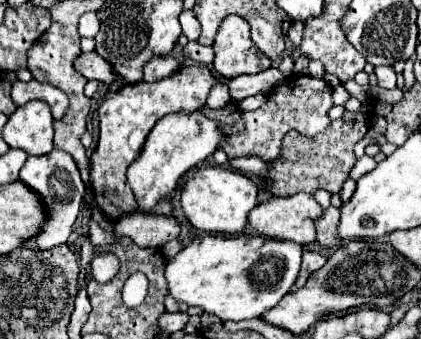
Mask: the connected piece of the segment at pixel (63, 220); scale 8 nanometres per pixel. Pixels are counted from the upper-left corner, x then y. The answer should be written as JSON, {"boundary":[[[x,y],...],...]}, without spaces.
{"boundary":[[[52,150],[46,156],[28,156],[26,164],[20,170],[20,182],[24,182],[32,192],[38,192],[44,210],[48,212],[50,218],[46,218],[44,222],[44,230],[40,234],[36,234],[36,238],[28,238],[28,242],[24,244],[24,248],[30,250],[50,250],[54,246],[66,244],[68,236],[72,232],[72,226],[76,222],[76,216],[80,212],[80,204],[86,192],[86,184],[80,178],[78,166],[74,162],[74,158],[70,154],[66,154],[64,150]]]}

